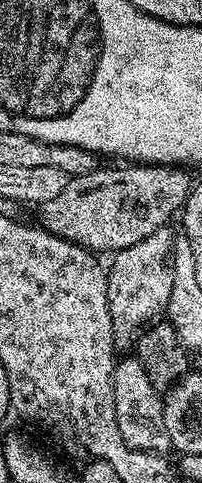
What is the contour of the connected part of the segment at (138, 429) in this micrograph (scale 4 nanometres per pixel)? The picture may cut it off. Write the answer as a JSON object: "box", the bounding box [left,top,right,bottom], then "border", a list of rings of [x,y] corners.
{"box":[113,357,171,455],"border":[[[120,357],[113,372],[113,400],[115,401],[115,419],[117,428],[134,450],[144,450],[150,454],[166,455],[171,450],[169,431],[165,428],[163,415],[163,394],[153,388],[153,380],[149,380],[149,372],[139,363],[138,357]]]}

